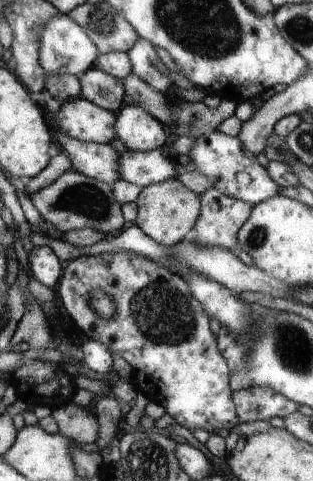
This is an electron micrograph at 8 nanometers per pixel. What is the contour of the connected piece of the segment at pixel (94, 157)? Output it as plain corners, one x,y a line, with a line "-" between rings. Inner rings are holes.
59,132
57,139
57,148
66,151
73,169
108,184
121,179
120,153
111,144
82,142

